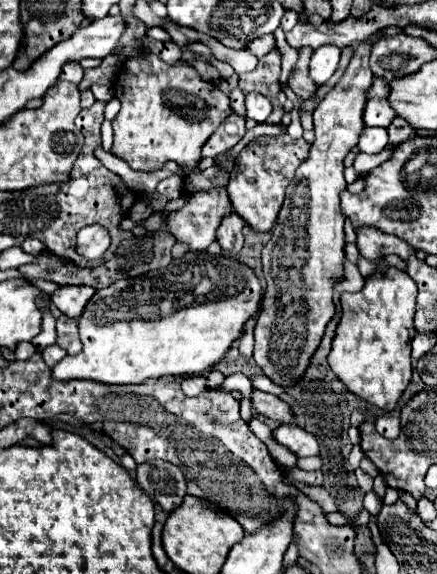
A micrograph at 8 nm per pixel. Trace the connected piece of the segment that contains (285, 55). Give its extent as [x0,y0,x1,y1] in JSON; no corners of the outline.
[273,27,298,83]

